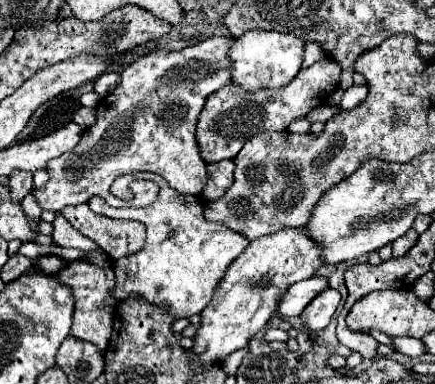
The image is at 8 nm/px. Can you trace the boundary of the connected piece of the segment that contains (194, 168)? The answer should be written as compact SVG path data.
M212 37L182 51L156 49L150 51L148 55L142 55L138 61L130 63L122 71L120 85L108 97L100 99L96 107L96 123L84 131L78 147L74 147L74 151L66 151L66 155L60 155L58 159L52 159L46 167L50 177L48 183L44 187L32 189L36 203L42 207L42 211L60 211L66 205L88 203L88 199L96 195L106 199L110 207L128 207L114 205L114 197L110 195L108 189L118 175L136 171L150 171L162 175L168 181L168 185L182 195L200 195L206 185L206 163L200 157L194 127L208 95L230 83L228 71L230 61L226 53L232 41L234 41L232 37Z

